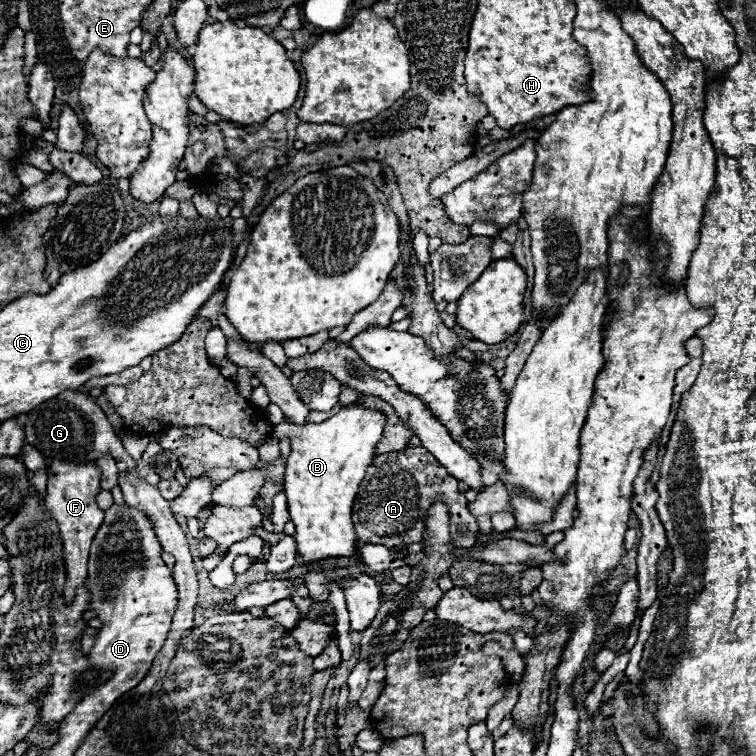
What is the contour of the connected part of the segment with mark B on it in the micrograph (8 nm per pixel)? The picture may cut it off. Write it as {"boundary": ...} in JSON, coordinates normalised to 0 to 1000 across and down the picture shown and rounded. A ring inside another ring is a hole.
{"boundary":[[[472,533],[462,536],[462,538],[454,538],[446,549],[435,552],[433,557],[427,560],[406,560],[406,562],[388,562],[388,560],[369,560],[361,565],[361,578],[366,581],[385,581],[385,602],[380,607],[380,620],[377,620],[377,655],[380,655],[380,671],[382,671],[382,681],[385,681],[385,689],[390,692],[390,718],[393,718],[393,731],[398,734],[401,745],[419,745],[419,742],[427,742],[427,739],[446,739],[446,737],[467,737],[472,742],[478,742],[478,737],[472,737],[472,708],[470,708],[470,700],[467,700],[467,689],[464,689],[464,676],[467,676],[467,663],[470,663],[470,655],[475,649],[475,639],[480,636],[483,631],[483,623],[488,618],[488,612],[493,610],[496,604],[496,589],[501,586],[504,575],[507,575],[507,567],[509,567],[509,549],[504,544],[488,544]]]}

